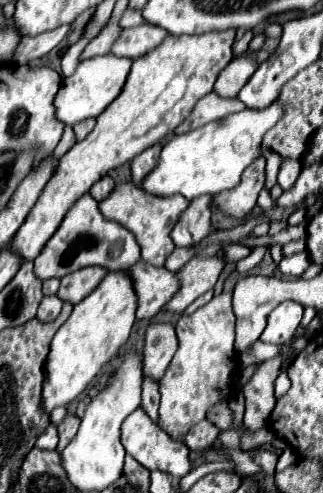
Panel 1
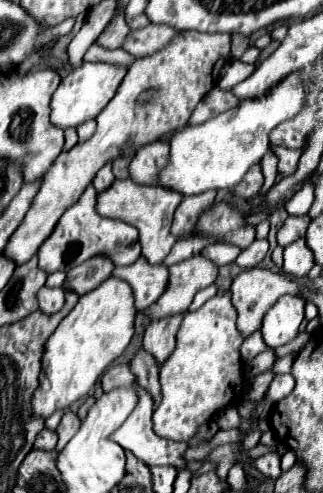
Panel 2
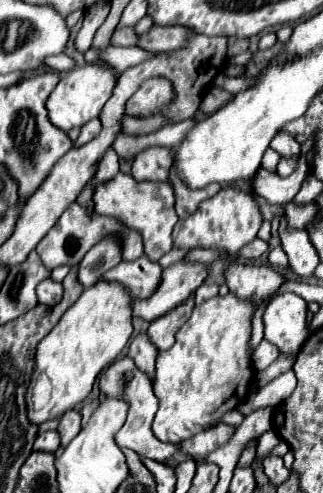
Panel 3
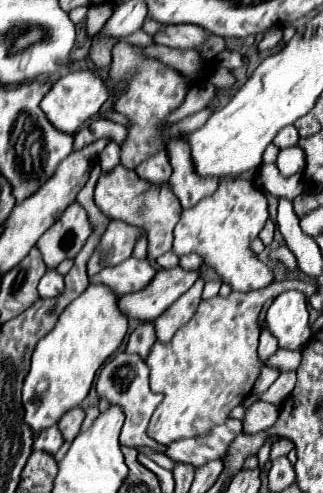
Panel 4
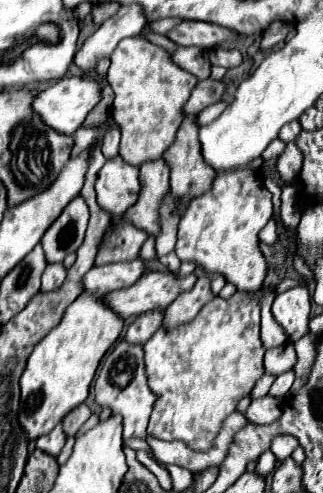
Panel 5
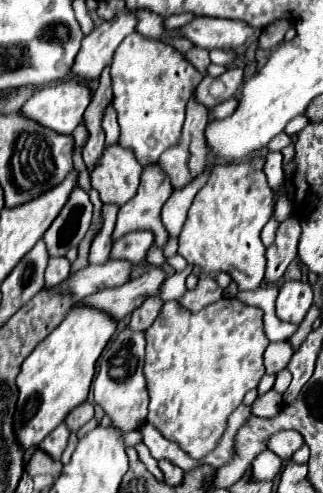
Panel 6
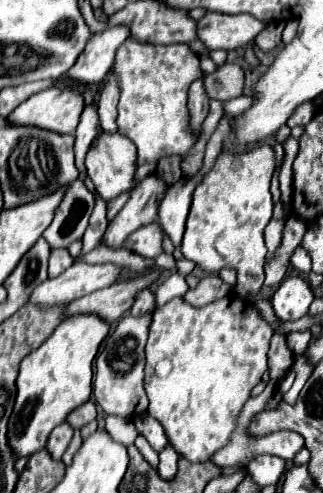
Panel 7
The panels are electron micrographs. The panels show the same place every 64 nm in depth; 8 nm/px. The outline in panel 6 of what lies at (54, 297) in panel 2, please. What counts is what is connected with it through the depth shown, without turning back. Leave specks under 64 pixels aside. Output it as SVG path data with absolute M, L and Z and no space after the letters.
M50 258L44 280L46 280L46 288L54 288L60 282L64 282L64 278L70 274L70 262L66 258Z

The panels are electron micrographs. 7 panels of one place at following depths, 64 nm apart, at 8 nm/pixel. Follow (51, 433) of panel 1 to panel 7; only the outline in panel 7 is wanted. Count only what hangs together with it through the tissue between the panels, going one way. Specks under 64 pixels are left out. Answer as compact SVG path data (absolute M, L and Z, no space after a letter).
M68 422L56 426L56 430L50 434L48 444L46 444L46 450L52 454L54 460L60 460L62 458L62 454L66 452L66 448L68 448L68 444L72 440L72 434L74 434L74 430L70 428Z

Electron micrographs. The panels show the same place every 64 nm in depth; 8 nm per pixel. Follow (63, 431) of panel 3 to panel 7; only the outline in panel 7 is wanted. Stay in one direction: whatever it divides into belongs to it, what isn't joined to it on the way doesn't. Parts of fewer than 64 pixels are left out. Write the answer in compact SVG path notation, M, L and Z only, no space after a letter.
M88 400L86 404L82 404L82 406L78 406L68 418L66 418L66 422L72 426L72 428L82 428L84 424L88 424L88 422L92 422L96 418L96 406L94 406L94 402L92 400Z

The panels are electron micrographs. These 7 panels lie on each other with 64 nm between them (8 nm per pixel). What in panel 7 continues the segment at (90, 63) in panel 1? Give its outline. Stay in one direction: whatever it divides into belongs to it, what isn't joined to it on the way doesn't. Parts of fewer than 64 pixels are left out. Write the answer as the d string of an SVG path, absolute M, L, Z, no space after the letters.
M52 86L22 102L8 120L12 124L38 126L58 134L74 134L84 106L84 96L78 90Z

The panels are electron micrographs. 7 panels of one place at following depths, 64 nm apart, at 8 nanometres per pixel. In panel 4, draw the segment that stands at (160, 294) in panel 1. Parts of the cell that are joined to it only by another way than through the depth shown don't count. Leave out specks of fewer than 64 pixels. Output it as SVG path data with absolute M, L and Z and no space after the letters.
M128 258L128 260L120 262L118 266L100 270L96 276L92 276L90 282L94 282L94 284L100 282L104 286L110 286L118 294L128 294L128 292L144 290L152 282L154 274L156 274L156 270L152 268L152 264L146 258L144 260Z

